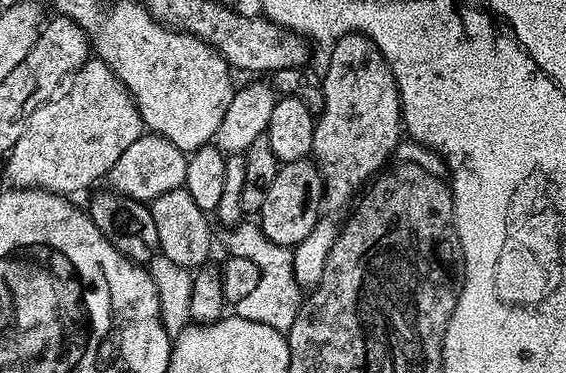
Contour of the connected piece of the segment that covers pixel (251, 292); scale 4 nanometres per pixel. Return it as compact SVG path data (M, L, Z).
M243 219L234 225L227 235L226 252L235 258L251 259L261 270L259 280L253 282L243 295L243 299L235 302L236 316L251 319L255 323L267 323L267 327L288 331L291 323L295 323L295 315L303 300L302 290L293 277L293 249L290 246L271 243L263 235L260 224L251 219Z

